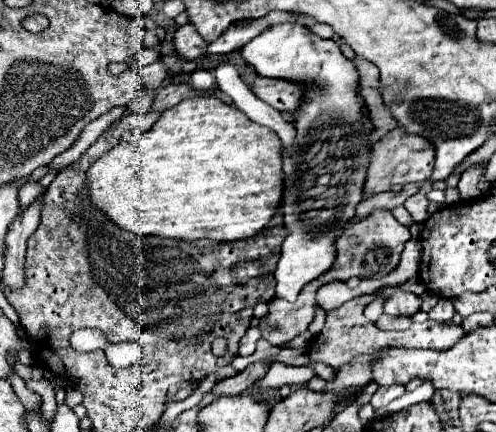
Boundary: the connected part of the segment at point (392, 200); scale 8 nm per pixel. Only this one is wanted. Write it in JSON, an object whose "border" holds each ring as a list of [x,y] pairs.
{"border":[[[403,189],[399,192],[387,191],[375,193],[375,195],[363,199],[363,201],[357,205],[355,217],[353,217],[347,225],[357,223],[357,221],[363,221],[363,219],[367,217],[367,213],[371,213],[371,211],[375,211],[375,209],[394,209],[395,207],[403,205],[405,200],[411,196],[413,195],[409,195],[409,191],[403,191]]]}

